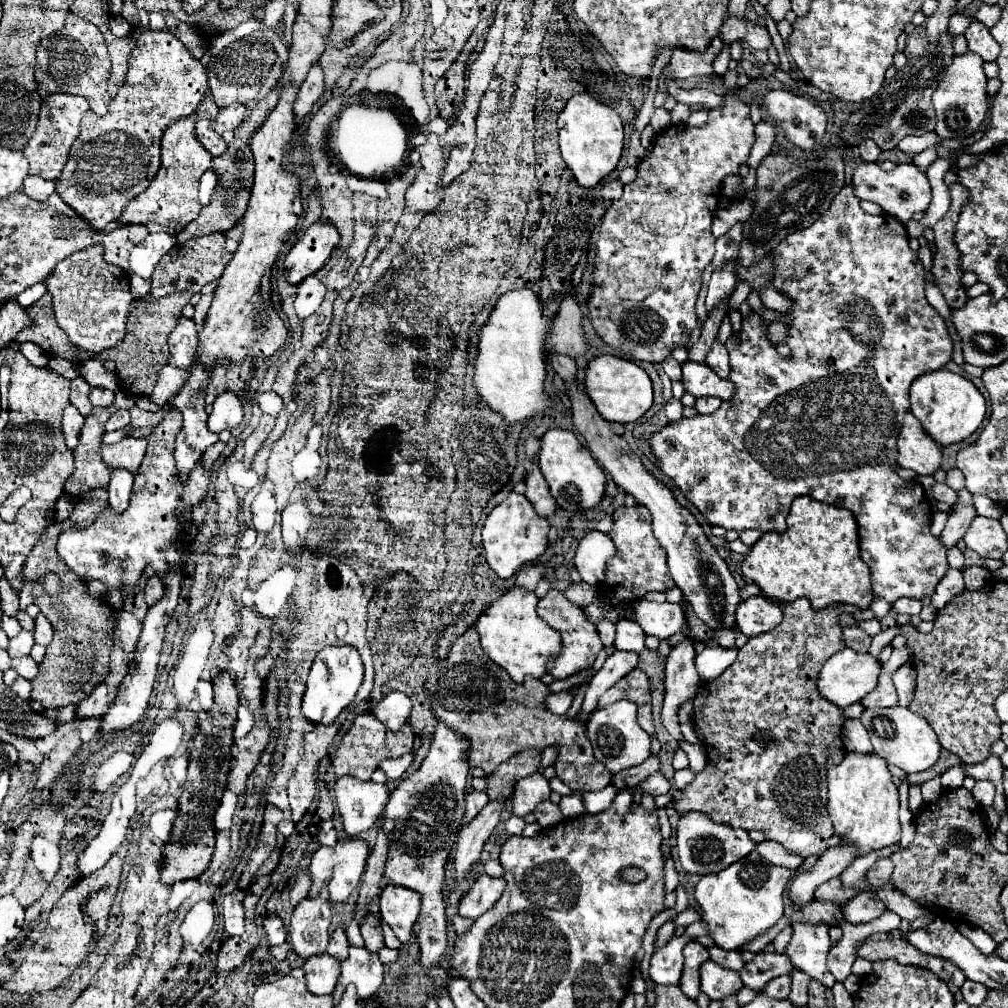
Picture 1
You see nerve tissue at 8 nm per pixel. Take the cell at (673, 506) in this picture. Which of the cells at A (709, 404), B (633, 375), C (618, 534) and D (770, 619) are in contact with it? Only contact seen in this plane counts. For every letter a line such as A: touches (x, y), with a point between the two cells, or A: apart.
A: apart
B: touches (596, 408)
C: touches (658, 541)
D: touches (735, 613)

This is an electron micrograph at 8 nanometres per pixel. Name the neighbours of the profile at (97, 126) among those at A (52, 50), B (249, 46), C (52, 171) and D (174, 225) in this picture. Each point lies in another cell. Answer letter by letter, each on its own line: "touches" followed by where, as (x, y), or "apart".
A: touches (100, 115)
B: touches (207, 80)
C: touches (72, 144)
D: touches (160, 162)

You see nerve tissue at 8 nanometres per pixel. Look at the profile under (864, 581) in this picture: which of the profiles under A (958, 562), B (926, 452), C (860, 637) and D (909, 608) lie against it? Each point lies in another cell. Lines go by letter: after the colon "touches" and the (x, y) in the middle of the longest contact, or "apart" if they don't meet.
A: apart
B: apart
C: apart
D: apart

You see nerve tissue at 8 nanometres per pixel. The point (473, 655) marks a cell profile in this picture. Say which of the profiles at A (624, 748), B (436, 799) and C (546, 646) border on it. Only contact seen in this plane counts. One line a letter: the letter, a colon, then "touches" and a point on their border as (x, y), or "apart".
A: touches (592, 751)
B: touches (459, 734)
C: touches (482, 647)

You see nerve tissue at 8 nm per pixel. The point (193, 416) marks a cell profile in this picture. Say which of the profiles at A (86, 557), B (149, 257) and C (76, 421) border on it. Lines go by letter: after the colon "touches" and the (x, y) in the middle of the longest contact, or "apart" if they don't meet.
A: touches (175, 445)
B: apart
C: apart

